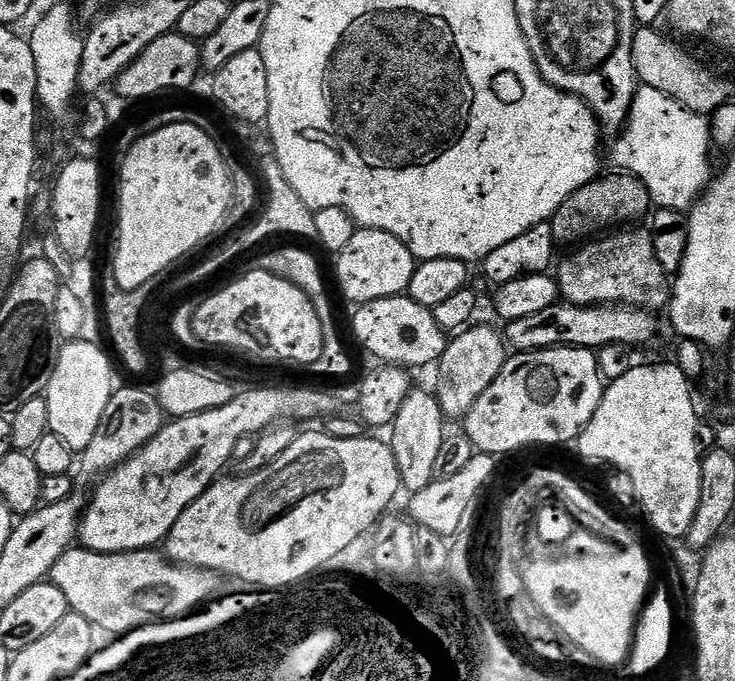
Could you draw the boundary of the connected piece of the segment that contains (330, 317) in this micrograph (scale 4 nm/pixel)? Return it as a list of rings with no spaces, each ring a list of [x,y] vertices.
[[[276,248],[273,252],[268,252],[261,258],[258,264],[259,271],[269,272],[302,290],[306,298],[318,310],[318,322],[322,322],[322,338],[324,339],[324,349],[322,358],[314,362],[310,368],[312,372],[317,372],[320,376],[348,376],[352,372],[352,360],[348,357],[348,352],[344,349],[344,340],[340,337],[340,328],[336,325],[336,312],[332,309],[332,300],[328,297],[328,284],[324,281],[324,272],[320,269],[320,264],[316,261],[316,256],[312,252],[307,252],[304,248]]]

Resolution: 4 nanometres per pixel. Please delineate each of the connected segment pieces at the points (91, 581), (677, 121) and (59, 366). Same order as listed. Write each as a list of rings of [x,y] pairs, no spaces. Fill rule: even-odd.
[[[73,546],[54,562],[50,583],[66,594],[71,611],[82,614],[93,629],[116,632],[112,634],[191,616],[217,595],[221,580],[217,573],[185,568],[169,560],[163,551],[156,551],[160,550],[91,552],[83,546]]]
[[[640,84],[637,87],[628,123],[615,140],[616,145],[612,148],[613,162],[621,168],[621,173],[633,172],[636,175],[633,177],[646,186],[657,209],[669,208],[675,212],[687,213],[704,195],[705,188],[713,179],[714,168],[708,165],[708,147],[713,147],[714,144],[709,117],[693,112],[691,107],[674,102],[674,98],[662,94],[662,90],[654,90],[654,86]]]
[[[84,338],[65,343],[56,357],[56,369],[48,383],[46,399],[50,406],[49,432],[58,434],[66,446],[77,454],[83,454],[86,446],[98,434],[102,414],[110,406],[114,391],[112,384],[112,364],[108,356],[96,344],[87,344]]]

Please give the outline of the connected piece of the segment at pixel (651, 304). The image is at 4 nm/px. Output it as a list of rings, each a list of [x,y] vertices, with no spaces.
[[[636,228],[633,232],[613,231],[601,235],[591,242],[584,242],[575,249],[573,256],[568,256],[560,264],[558,283],[560,295],[569,304],[577,304],[583,308],[593,306],[623,306],[625,308],[643,308],[653,314],[667,309],[670,299],[670,274],[662,270],[662,262],[658,262],[658,254],[654,254],[654,242],[651,231]]]

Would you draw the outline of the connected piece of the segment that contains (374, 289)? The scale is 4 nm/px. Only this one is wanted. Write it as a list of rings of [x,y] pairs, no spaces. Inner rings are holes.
[[[373,228],[357,230],[354,238],[350,238],[350,243],[346,245],[346,250],[339,252],[335,260],[336,280],[340,283],[340,292],[346,299],[353,300],[353,305],[356,306],[369,304],[382,298],[405,295],[410,286],[410,278],[414,278],[414,270],[418,263],[416,257],[410,254],[410,250],[406,250],[406,246],[398,242],[398,238],[394,238],[394,234],[386,234],[382,230]]]

